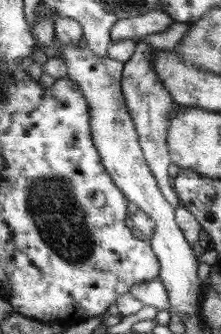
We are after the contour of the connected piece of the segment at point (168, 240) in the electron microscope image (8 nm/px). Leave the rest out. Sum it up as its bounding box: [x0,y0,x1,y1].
[30,17,199,318]

